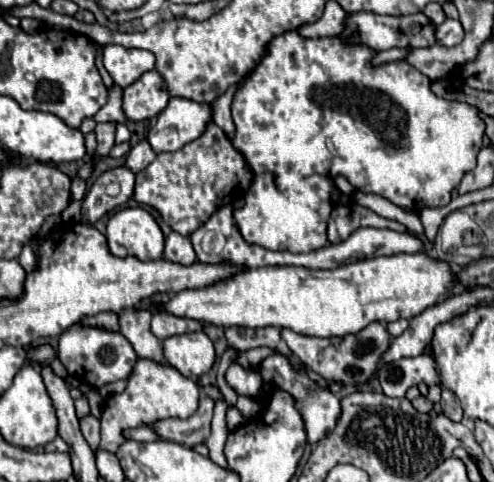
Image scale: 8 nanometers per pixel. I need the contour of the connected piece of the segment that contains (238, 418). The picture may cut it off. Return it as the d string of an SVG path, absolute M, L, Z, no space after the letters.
M227 405L227 427L229 427L229 431L235 431L243 423L245 423L245 417L241 415L241 411L235 405Z

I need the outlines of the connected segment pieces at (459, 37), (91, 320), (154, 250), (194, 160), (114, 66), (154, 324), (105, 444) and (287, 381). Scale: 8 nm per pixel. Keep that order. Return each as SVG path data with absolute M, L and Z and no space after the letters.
M447 19L445 23L441 23L437 27L437 43L439 45L453 47L453 45L459 45L461 41L463 41L463 27L459 21Z
M105 311L91 315L91 317L83 317L81 319L83 325L91 325L91 327L103 327L109 331L119 331L119 323L117 323L117 313L113 311Z
M127 207L107 221L107 243L115 257L135 255L141 261L151 261L161 259L165 237L145 209Z
M215 123L189 145L173 153L159 153L157 159L137 173L135 201L155 207L163 221L181 235L191 235L205 225L209 217L223 205L241 199L253 181L253 171L247 167L245 157L231 145L231 139Z
M121 45L103 47L103 65L115 85L125 89L135 83L145 71L155 69L155 55L145 49L125 49Z
M155 311L153 319L151 319L151 331L157 339L167 339L171 335L181 335L181 333L191 333L191 331L199 331L201 323L187 319L187 317L175 317L167 311Z
M139 359L131 371L129 383L123 393L113 395L109 401L103 403L103 413L101 413L101 443L99 449L115 453L121 443L125 443L125 429L135 429L135 427L149 427L155 421L177 417L177 419L187 419L191 417L197 407L199 407L199 385L193 379L183 377L173 369L171 365L159 365L149 359Z
M275 351L275 353L271 353L269 357L265 357L265 359L259 363L257 373L261 375L261 379L263 379L265 383L271 383L271 385L275 385L277 389L283 389L283 391L287 391L287 393L293 395L295 407L297 407L297 411L301 413L303 423L305 423L307 441L309 441L311 445L319 443L329 431L333 431L333 425L337 425L337 417L339 417L339 413L341 413L339 399L337 399L325 385L321 385L319 381L311 379L311 377L309 377L309 371L307 371L305 367L303 367L303 369L295 369L295 367L291 365L291 361L287 359L287 355Z

